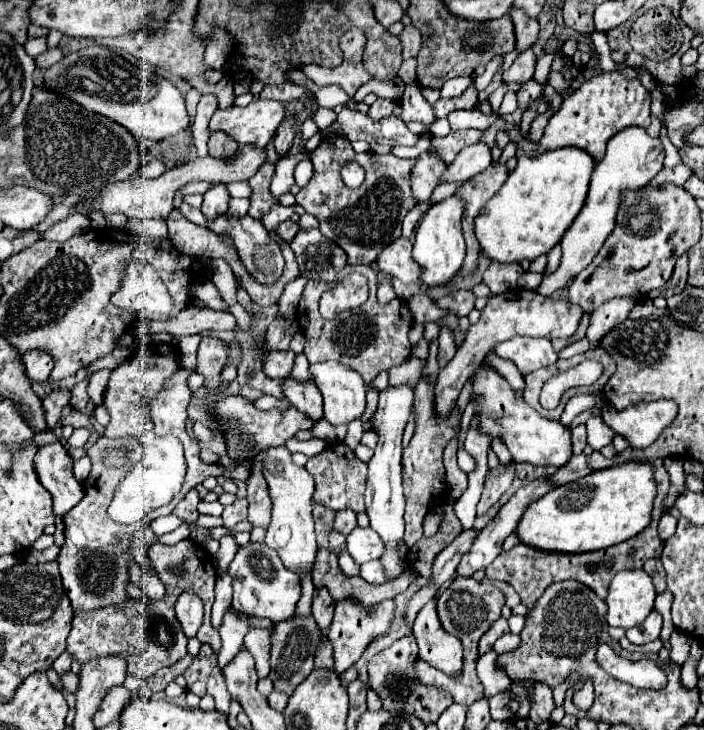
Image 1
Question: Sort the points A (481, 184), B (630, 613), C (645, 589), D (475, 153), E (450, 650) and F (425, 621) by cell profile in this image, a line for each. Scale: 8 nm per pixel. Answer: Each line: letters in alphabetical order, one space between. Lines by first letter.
A
B C
D
E F

